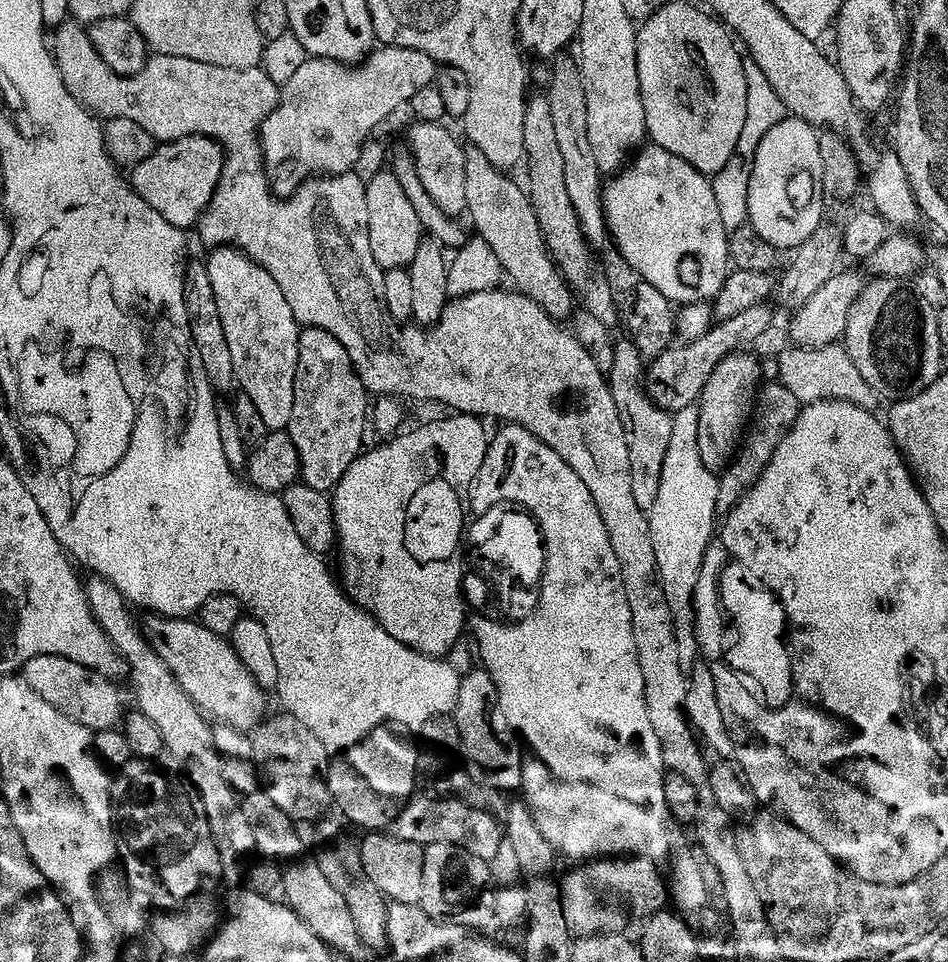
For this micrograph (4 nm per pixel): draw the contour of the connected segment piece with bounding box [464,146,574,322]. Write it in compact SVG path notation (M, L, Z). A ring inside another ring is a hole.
M471 146L464 148L464 161L466 162L466 216L472 219L471 227L477 228L479 239L485 240L490 246L490 250L494 250L494 254L498 254L498 262L504 268L505 277L510 281L513 280L515 291L520 292L524 296L528 296L534 302L538 302L538 306L542 306L542 310L546 310L546 314L550 314L550 318L554 318L558 322L568 322L572 316L572 300L574 304L574 293L567 284L564 283L563 276L556 266L556 261L552 259L547 246L544 244L544 235L538 226L538 218L536 211L532 208L532 202L528 198L527 191L523 187L520 188L512 180L507 180L505 173L501 169L496 168L490 158L486 158L486 154L482 154L482 150Z

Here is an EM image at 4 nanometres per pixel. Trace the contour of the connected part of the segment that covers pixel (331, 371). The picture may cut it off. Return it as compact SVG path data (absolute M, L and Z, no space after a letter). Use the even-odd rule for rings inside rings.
M304 328L298 338L294 414L286 429L298 450L302 483L310 490L335 493L348 467L362 455L364 424L366 428L369 420L370 393L362 386L346 346L326 330Z

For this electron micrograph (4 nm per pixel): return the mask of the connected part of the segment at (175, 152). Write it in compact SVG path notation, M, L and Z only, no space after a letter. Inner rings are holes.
M187 136L161 143L144 162L133 167L132 188L151 208L158 210L170 226L195 229L216 192L222 167L222 149L209 136Z

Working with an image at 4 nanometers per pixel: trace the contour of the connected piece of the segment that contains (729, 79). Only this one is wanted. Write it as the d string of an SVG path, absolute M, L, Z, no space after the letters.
M676 2L662 6L662 10L658 10L649 20L639 25L636 54L642 110L646 110L647 139L655 147L682 158L682 162L694 166L694 170L711 178L728 165L730 158L737 156L738 138L742 138L742 126L746 126L748 87L744 73L746 60L733 33L715 15L701 8Z

